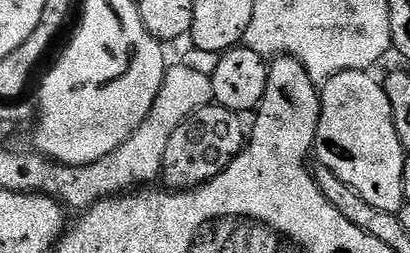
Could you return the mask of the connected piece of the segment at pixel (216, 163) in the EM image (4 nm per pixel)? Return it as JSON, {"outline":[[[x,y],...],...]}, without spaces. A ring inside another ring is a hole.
{"outline":[[[208,104],[192,111],[172,135],[168,148],[164,150],[164,167],[161,180],[171,191],[198,189],[211,181],[220,171],[228,167],[242,154],[248,140],[247,126],[242,126],[243,118],[222,105]]]}

